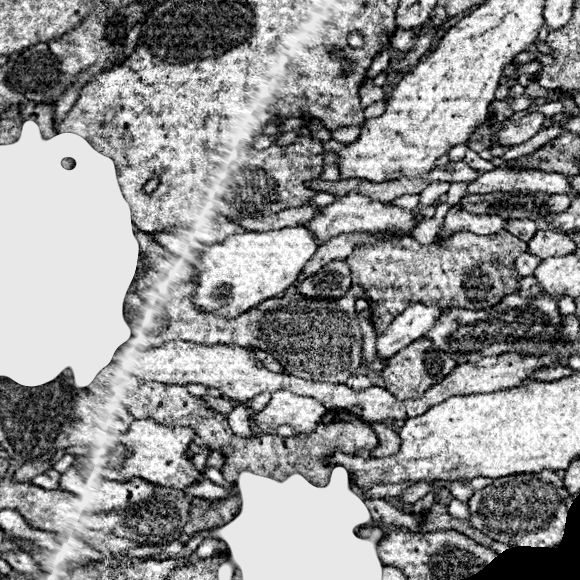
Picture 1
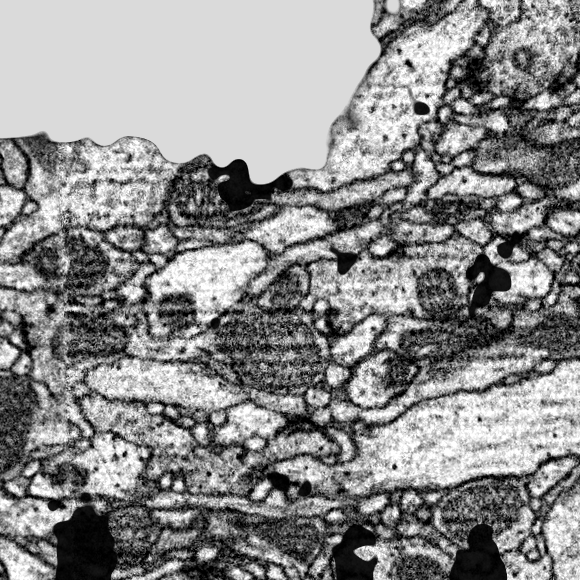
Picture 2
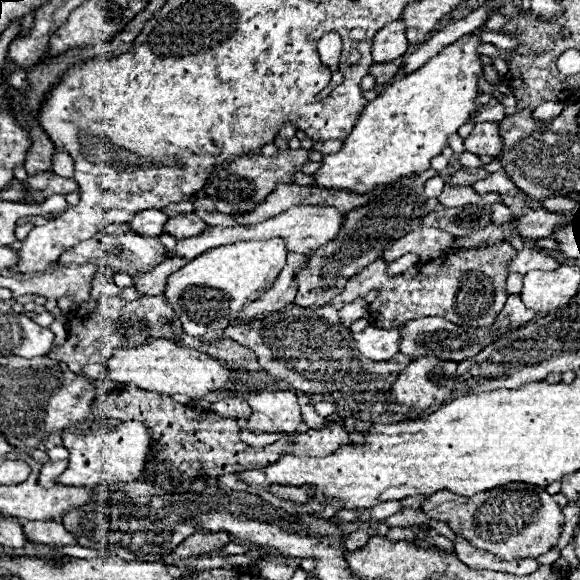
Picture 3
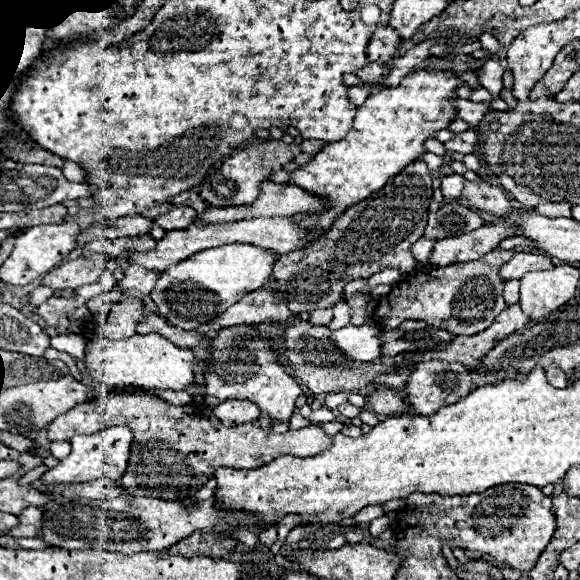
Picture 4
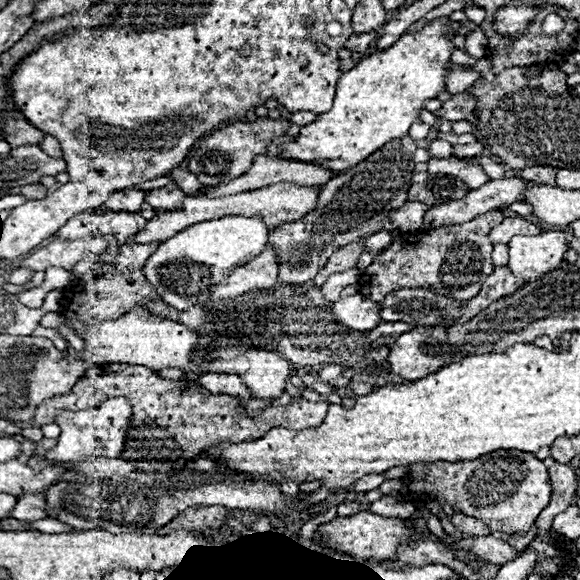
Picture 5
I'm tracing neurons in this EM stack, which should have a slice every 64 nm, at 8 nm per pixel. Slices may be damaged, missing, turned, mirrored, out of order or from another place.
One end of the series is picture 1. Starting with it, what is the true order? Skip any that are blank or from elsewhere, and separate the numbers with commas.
1, 2, 3, 5, 4

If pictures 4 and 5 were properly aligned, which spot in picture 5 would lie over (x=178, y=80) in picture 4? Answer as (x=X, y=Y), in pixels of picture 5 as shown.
(x=159, y=55)

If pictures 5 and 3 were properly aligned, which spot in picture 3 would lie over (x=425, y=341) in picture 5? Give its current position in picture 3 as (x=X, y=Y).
(x=436, y=372)

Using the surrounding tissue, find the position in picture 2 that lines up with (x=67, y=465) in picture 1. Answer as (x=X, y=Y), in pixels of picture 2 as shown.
(x=36, y=470)

